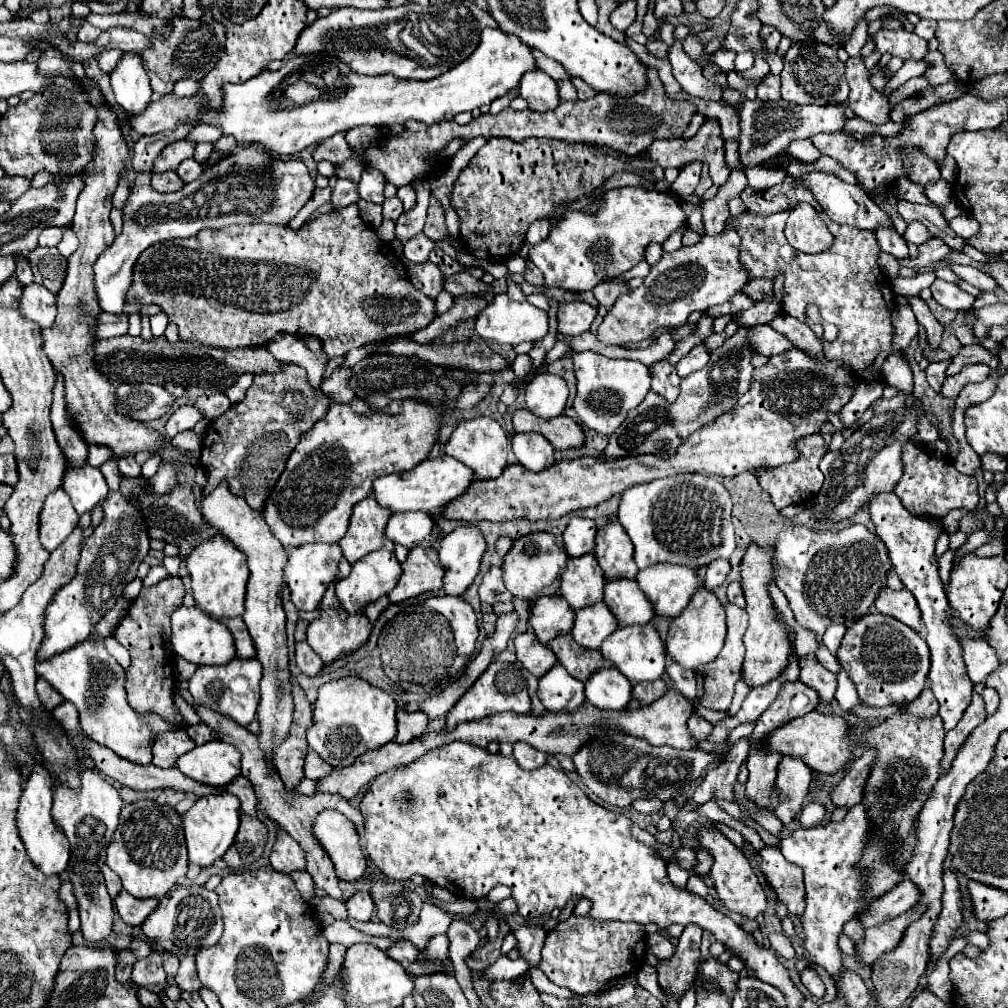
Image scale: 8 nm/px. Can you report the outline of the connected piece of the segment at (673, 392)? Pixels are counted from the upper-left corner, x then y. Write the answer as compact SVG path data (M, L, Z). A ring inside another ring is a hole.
M661 361L661 363L651 365L649 369L651 369L651 377L653 377L651 389L657 395L661 395L667 403L675 403L679 397L679 383L681 383L681 377L677 375L675 367Z

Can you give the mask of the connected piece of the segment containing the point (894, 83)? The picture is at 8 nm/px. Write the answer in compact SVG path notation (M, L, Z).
M905 61L903 66L896 72L892 79L884 87L884 91L889 94L899 88L912 77L921 76L927 71L929 63L927 61Z

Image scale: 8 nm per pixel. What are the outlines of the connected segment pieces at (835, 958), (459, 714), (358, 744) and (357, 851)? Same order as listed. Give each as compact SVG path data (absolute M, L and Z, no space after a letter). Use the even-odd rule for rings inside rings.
M859 803L853 805L847 817L839 823L827 821L817 827L797 829L789 837L781 839L783 857L789 863L799 865L805 875L805 911L799 917L803 925L801 959L807 963L807 969L823 967L837 987L841 983L841 973L845 971L839 935L847 921L859 919L869 909L863 893L871 889L871 869L861 867L861 859L865 847L869 847L873 839L873 833L875 825L871 823L869 811Z
M493 661L487 671L469 687L469 691L455 703L455 707L451 709L451 713L447 715L447 731L453 731L459 723L467 723L467 721L477 721L483 719L491 713L501 713L501 711L513 711L519 715L529 713L531 701L527 695L527 683L521 675L521 671L511 665L511 663L503 663L503 661Z
M347 677L319 687L313 709L313 725L307 729L309 749L333 767L347 767L369 749L379 749L393 741L397 733L397 703L389 693L363 679Z
M321 811L311 833L335 865L337 879L355 881L365 871L365 855L353 823L337 811Z

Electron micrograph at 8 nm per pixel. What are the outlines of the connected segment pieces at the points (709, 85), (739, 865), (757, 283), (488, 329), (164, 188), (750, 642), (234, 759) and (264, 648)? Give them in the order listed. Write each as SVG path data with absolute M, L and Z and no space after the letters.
M675 41L669 47L669 61L673 65L673 77L679 81L685 93L699 99L711 99L711 101L721 99L723 89L703 77L701 67L685 55L681 42Z
M703 825L703 829L699 831L697 837L699 837L699 845L705 847L715 859L715 863L709 871L709 877L713 879L713 885L715 885L715 891L717 891L721 903L729 911L745 915L747 919L757 919L759 915L765 915L767 907L769 907L767 905L767 895L765 895L765 889L759 883L757 875L755 875L755 869L751 867L749 859L745 857L745 853L739 847L735 847L721 831L713 829L711 825Z
M765 278L754 279L748 282L742 291L754 300L761 301L772 295L773 281Z
M505 293L497 295L475 319L475 331L487 339L487 341L497 341L497 343L507 343L507 345L517 345L523 341L541 341L549 333L549 319L547 313L533 307L531 303L517 303L511 301Z
M175 171L151 173L151 187L159 193L171 193L171 191L179 191L183 187L183 181L177 177Z
M751 543L741 559L741 587L747 599L745 611L749 613L749 627L743 637L747 647L743 661L743 681L747 681L751 687L759 687L775 679L787 665L787 657L791 653L791 637L787 633L787 623L779 621L775 601L769 593L769 585L775 583L773 551L773 547L759 547L757 543Z
M215 739L185 753L177 761L177 769L197 783L225 787L235 775L241 775L239 761L241 755L235 747Z
M223 479L209 495L201 497L199 501L201 513L205 519L215 525L217 529L235 543L237 549L241 549L247 555L247 565L251 571L249 583L247 583L247 601L245 601L245 613L243 621L253 637L257 659L263 663L263 679L261 679L261 701L257 709L257 719L261 721L261 735L259 743L263 751L267 753L267 761L271 763L271 749L275 743L285 739L291 719L293 719L293 699L291 699L291 675L287 665L287 635L285 635L285 611L281 605L281 587L283 587L283 567L287 565L287 551L275 539L263 521L261 513L251 509L247 501L239 495L233 495L227 487L227 481Z

